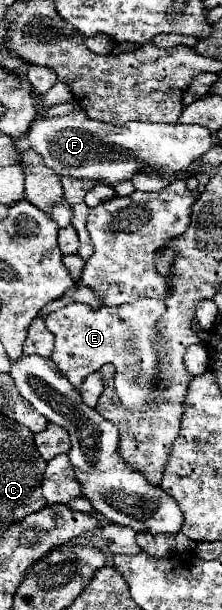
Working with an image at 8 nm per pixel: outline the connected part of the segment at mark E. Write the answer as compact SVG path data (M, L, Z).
M141 298L133 304L101 308L91 308L89 304L67 304L43 318L47 330L55 336L51 360L77 390L89 374L111 362L115 366L115 390L121 404L129 410L149 408L165 394L159 372L161 358L157 354L157 346L161 344L157 322L163 312L165 302L159 298Z

